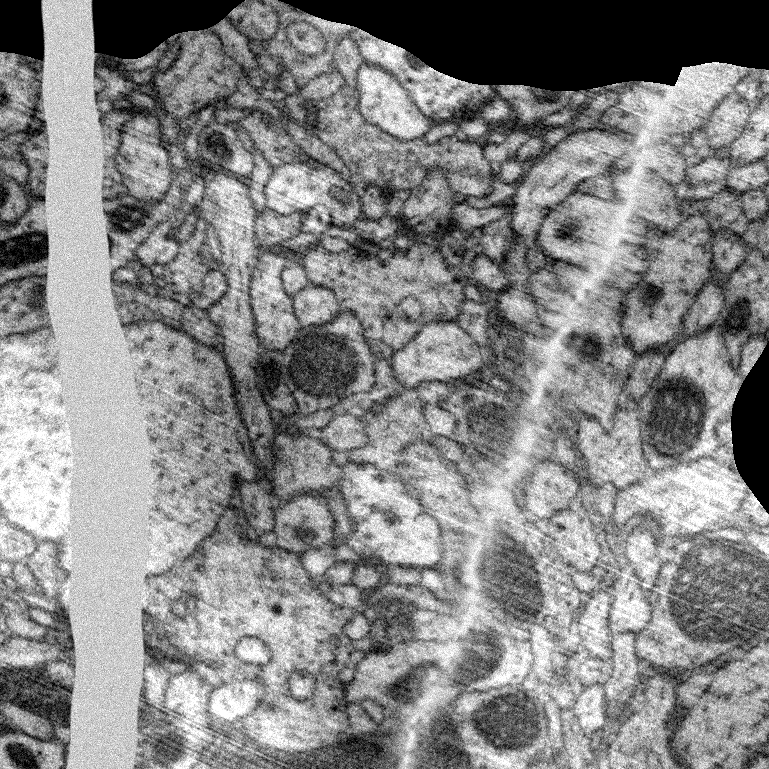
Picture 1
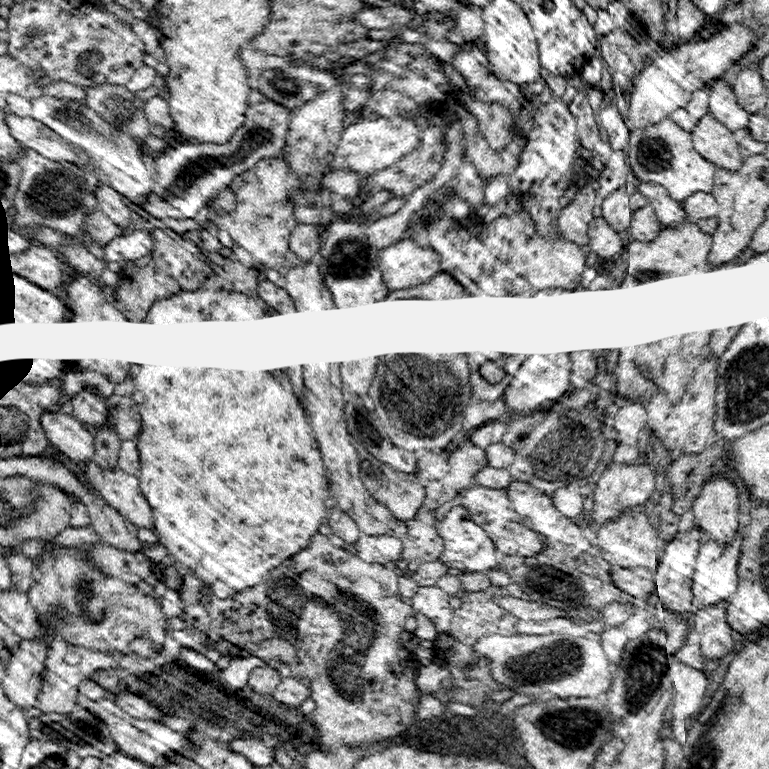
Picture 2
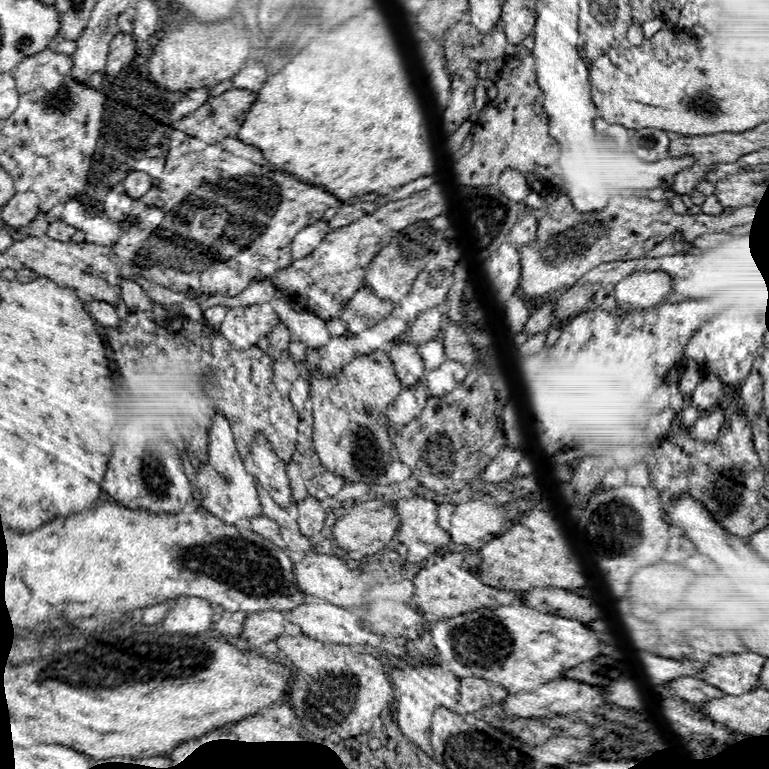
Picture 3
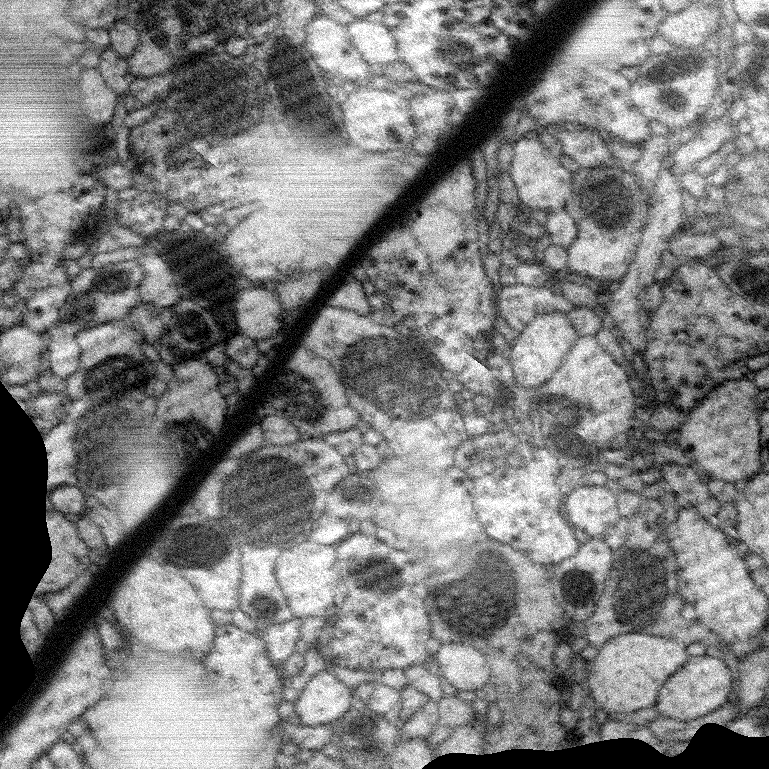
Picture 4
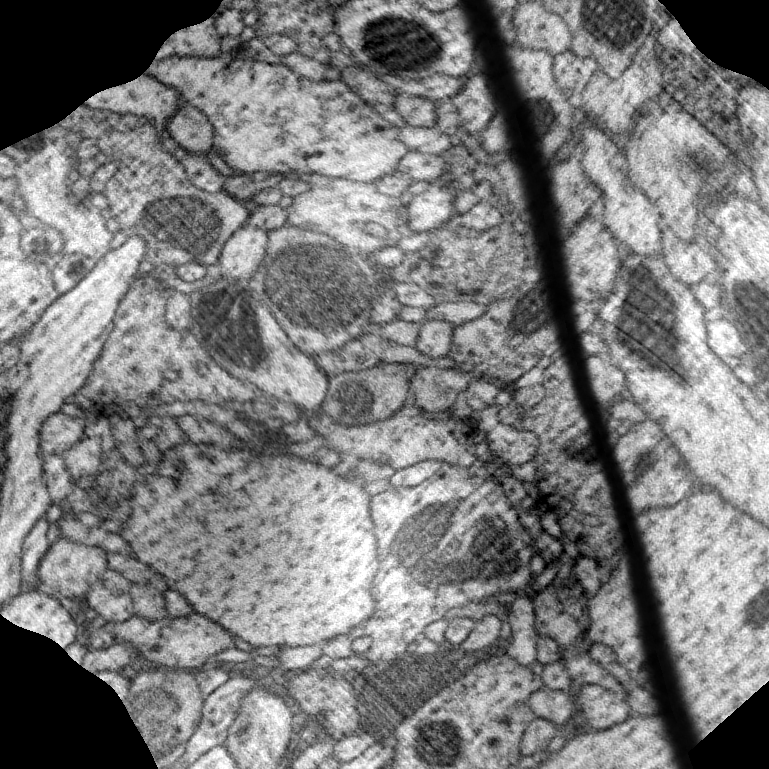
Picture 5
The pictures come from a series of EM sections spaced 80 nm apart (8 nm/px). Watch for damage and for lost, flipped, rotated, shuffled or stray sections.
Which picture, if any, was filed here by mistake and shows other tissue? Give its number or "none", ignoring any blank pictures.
4

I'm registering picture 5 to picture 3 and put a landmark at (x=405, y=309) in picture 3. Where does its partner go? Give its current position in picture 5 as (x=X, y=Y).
(x=400, y=359)

